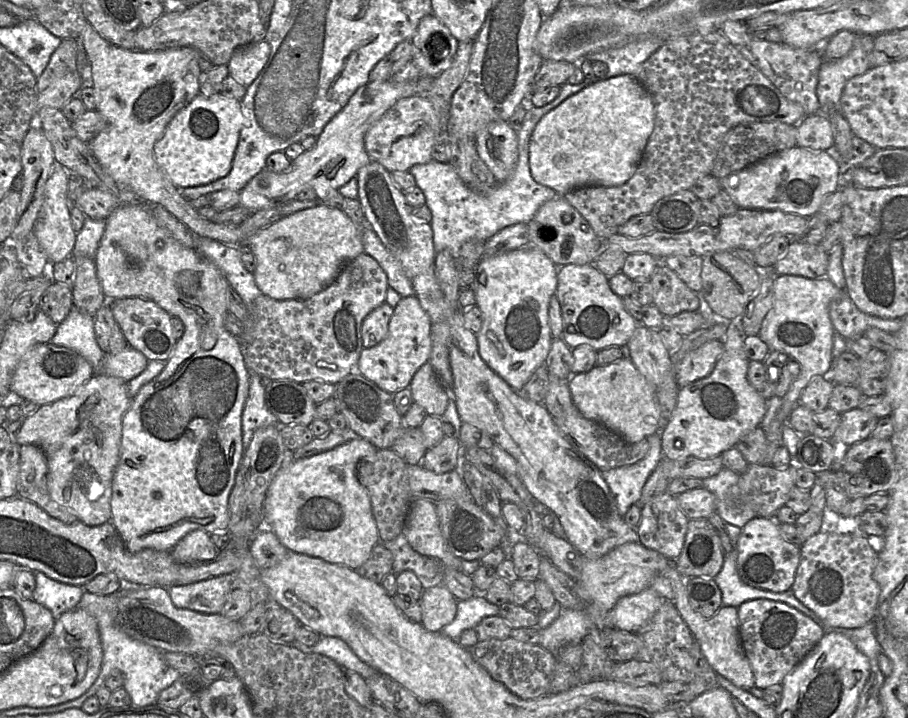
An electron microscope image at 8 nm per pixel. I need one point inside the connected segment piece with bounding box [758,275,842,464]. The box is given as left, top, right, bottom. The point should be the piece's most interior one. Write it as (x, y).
(799, 325)

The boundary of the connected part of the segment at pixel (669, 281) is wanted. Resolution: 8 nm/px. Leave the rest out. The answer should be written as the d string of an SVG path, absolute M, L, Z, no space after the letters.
M660 263L650 277L653 286L653 305L664 316L702 309L700 294L691 290L668 266Z

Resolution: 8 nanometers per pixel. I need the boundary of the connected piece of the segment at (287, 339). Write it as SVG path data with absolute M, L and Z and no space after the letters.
M366 253L347 262L336 279L324 290L306 300L275 300L260 295L254 301L253 327L242 335L242 355L248 371L263 379L293 380L298 383L318 380L336 385L356 370L363 349L362 323L365 317L385 302L387 276L378 262Z

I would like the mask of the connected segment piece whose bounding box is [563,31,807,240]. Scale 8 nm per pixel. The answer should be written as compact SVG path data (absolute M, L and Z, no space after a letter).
M714 31L706 35L694 34L691 36L679 37L674 40L664 42L642 65L640 71L634 74L640 83L651 94L655 103L655 126L649 137L648 143L644 149L641 161L634 175L624 184L620 186L585 186L573 189L564 194L564 199L573 206L589 223L595 234L602 240L608 239L610 236L617 234L621 225L627 222L631 217L640 214L649 214L654 205L662 198L677 193L681 190L690 190L691 187L701 178L711 175L712 167L718 150L721 146L725 135L733 127L739 124L762 123L762 122L781 122L788 125L797 125L807 116L803 107L794 101L787 99L783 94L771 83L771 81L754 65L746 59L722 33Z

